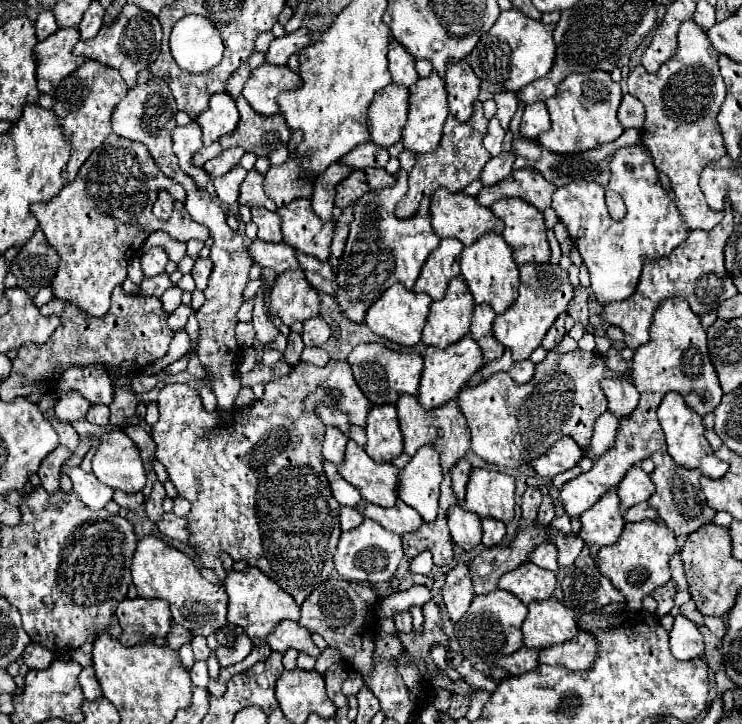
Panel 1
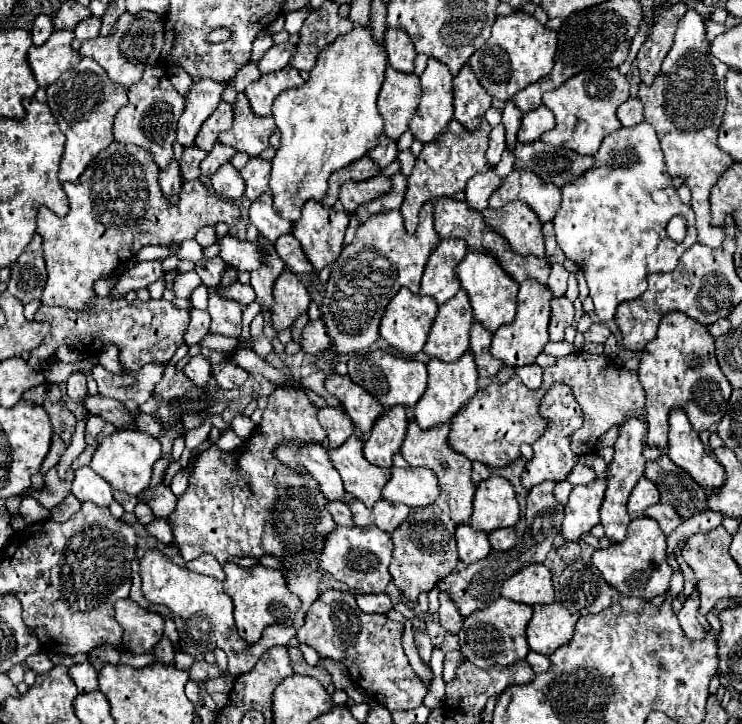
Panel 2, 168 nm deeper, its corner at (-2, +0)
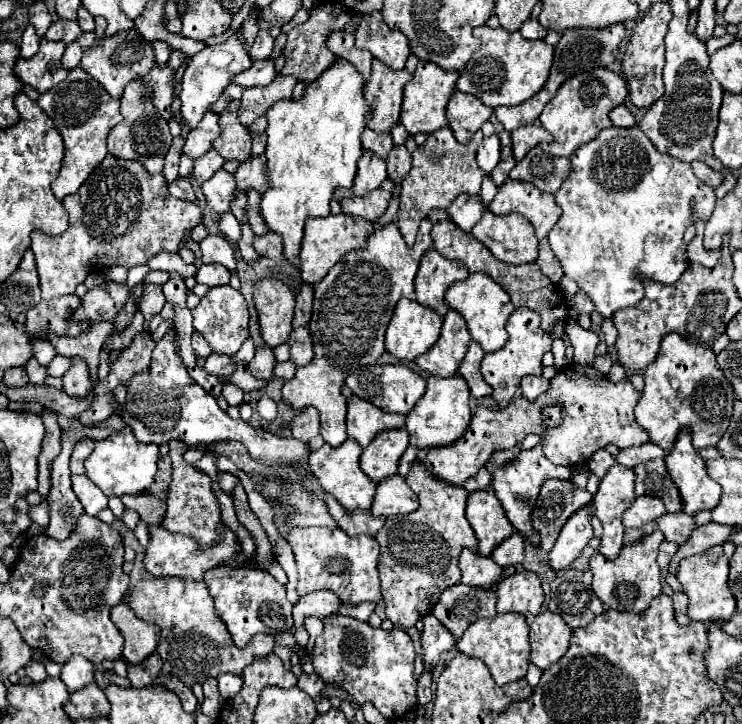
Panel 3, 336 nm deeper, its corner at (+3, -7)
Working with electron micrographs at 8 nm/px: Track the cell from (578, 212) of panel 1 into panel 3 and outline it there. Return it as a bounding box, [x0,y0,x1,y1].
[548,125,716,319]

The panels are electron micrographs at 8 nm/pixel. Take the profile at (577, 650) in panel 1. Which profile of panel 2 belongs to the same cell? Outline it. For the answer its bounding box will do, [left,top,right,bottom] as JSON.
[527,650,549,674]

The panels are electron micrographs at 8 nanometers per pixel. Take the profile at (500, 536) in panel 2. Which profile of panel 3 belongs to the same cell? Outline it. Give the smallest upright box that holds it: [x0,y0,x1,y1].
[492,533,524,567]

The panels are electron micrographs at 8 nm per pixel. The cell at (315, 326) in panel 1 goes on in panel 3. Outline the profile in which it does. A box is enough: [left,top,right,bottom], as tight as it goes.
[290,327,314,367]

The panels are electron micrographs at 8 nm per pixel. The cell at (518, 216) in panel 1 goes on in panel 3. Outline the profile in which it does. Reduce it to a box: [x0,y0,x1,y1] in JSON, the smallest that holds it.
[470,209,538,265]

